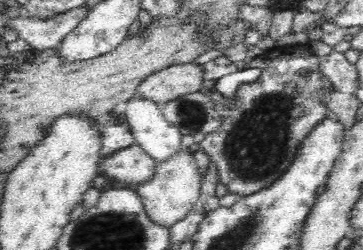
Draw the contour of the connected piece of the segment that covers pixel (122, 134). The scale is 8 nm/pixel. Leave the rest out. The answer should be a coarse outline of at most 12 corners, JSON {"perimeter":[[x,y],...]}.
{"perimeter":[[114,116],[99,130],[100,161],[135,145],[129,126]]}

